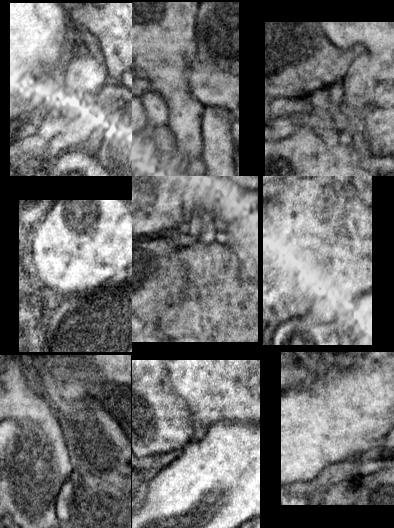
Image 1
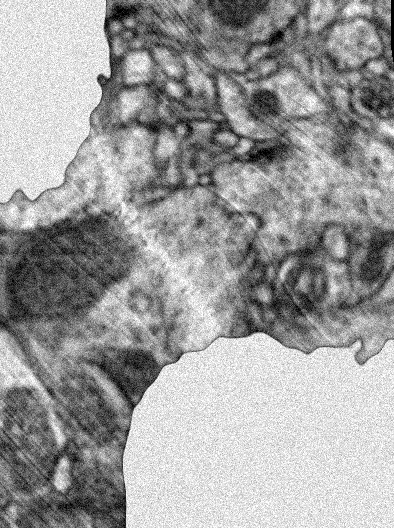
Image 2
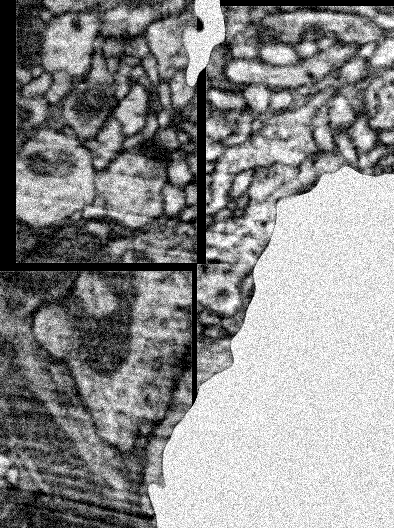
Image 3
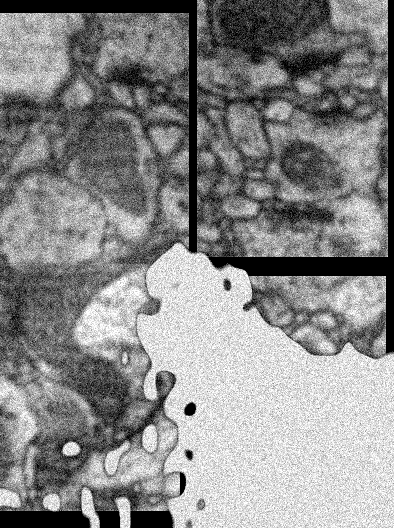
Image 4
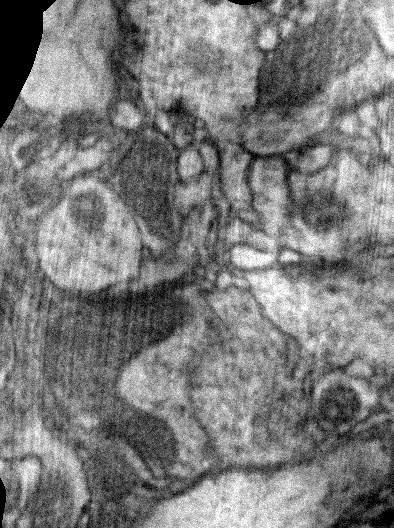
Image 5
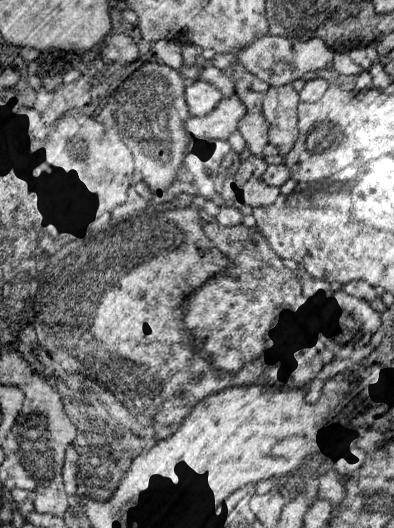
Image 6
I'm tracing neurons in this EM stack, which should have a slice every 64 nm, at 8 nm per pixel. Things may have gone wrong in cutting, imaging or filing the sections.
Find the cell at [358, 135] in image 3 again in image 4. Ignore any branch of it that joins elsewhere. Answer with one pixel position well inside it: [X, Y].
[354, 232]

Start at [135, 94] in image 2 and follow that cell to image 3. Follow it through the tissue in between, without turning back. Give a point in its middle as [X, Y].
[108, 144]

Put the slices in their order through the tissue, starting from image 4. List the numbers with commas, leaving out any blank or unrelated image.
4, 6, 5, 1, 2, 3

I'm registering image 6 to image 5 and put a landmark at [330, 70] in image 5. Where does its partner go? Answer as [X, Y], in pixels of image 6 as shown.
[326, 19]

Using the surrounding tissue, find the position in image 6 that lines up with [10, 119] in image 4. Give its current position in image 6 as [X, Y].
[42, 72]

